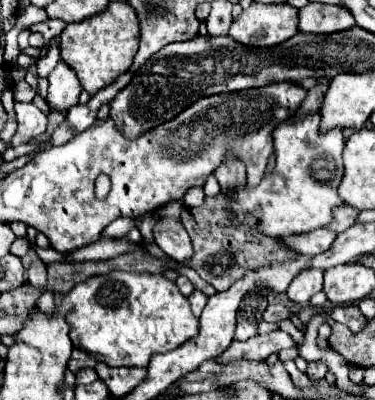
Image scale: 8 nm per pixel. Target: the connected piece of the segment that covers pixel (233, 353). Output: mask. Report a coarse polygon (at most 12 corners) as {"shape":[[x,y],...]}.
{"shape":[[283,330],[233,340],[215,362],[265,360],[295,346]]}

